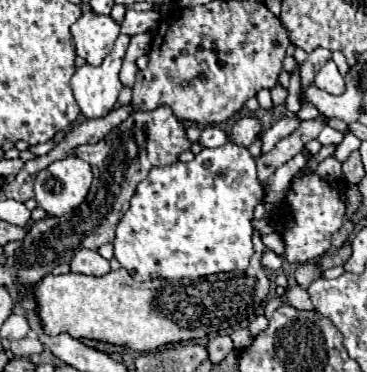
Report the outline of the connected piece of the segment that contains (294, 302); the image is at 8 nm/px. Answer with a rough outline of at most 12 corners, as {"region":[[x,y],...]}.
{"region":[[292,283],[282,297],[266,305],[270,319],[280,305],[304,311],[314,309],[308,291]]}

